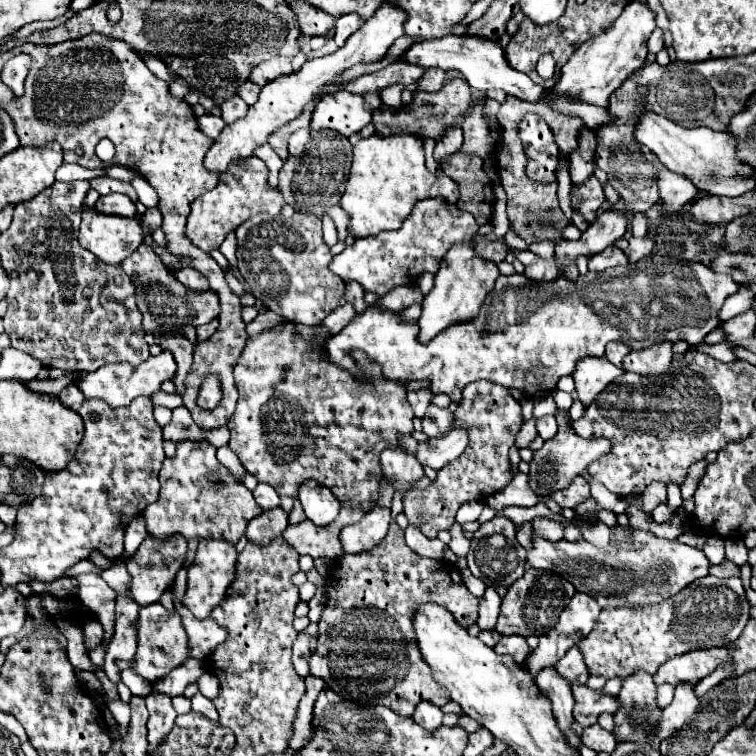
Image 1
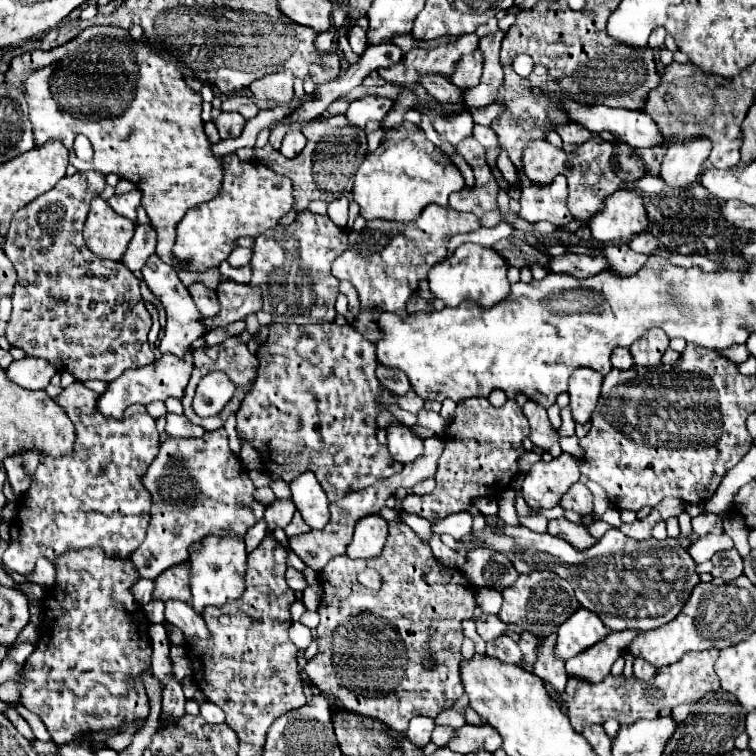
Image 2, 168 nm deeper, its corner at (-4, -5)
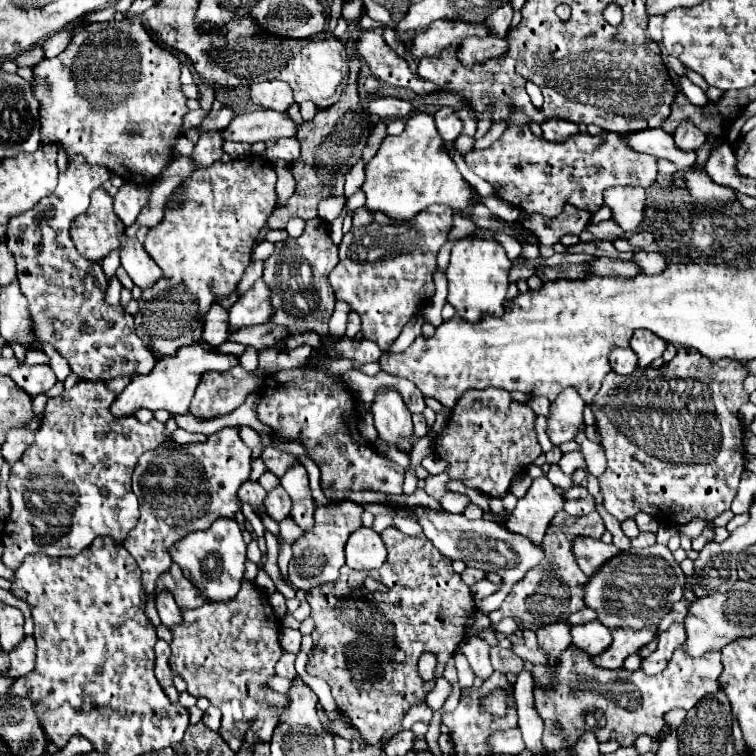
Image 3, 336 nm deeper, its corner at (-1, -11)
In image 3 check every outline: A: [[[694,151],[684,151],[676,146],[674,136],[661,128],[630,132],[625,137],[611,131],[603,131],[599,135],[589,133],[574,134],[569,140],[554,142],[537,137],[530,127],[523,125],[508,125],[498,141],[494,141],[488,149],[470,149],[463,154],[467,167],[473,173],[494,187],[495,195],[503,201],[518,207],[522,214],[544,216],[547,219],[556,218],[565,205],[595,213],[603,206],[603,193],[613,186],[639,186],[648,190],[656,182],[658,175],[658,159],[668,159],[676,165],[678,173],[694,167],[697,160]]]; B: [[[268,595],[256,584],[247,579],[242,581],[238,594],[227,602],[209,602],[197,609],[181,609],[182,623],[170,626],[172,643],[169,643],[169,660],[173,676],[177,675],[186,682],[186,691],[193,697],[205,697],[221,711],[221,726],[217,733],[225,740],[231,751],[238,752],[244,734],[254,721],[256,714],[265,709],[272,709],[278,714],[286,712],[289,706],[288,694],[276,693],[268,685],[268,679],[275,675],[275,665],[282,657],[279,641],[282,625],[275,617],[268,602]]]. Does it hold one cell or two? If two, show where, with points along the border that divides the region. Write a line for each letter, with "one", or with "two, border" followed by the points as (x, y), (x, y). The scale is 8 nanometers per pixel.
A: two, border (624, 137), (623, 140), (632, 149), (658, 158)
B: one

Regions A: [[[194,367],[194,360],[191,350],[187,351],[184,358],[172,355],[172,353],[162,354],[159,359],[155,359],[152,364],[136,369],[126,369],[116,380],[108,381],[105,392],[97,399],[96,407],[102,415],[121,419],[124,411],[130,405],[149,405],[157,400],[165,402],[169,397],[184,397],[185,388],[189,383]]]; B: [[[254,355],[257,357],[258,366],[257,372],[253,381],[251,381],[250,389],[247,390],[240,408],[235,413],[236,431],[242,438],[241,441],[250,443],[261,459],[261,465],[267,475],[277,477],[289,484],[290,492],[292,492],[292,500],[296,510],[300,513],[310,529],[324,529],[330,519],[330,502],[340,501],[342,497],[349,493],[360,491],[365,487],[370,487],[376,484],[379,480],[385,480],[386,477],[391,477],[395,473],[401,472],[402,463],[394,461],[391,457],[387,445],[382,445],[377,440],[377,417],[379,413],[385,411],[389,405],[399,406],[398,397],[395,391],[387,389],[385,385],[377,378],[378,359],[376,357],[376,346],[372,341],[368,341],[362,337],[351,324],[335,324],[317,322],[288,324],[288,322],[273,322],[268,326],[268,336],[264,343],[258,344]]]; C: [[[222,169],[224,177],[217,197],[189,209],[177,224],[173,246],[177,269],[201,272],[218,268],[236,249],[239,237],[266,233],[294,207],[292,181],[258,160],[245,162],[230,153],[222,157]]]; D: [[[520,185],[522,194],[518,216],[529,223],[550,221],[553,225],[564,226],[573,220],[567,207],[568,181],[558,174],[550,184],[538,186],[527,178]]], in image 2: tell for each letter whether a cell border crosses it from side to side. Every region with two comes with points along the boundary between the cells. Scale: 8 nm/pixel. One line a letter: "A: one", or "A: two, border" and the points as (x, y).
A: one
B: two, border (289, 484), (296, 476), (309, 470), (316, 477), (329, 502)
C: one
D: one

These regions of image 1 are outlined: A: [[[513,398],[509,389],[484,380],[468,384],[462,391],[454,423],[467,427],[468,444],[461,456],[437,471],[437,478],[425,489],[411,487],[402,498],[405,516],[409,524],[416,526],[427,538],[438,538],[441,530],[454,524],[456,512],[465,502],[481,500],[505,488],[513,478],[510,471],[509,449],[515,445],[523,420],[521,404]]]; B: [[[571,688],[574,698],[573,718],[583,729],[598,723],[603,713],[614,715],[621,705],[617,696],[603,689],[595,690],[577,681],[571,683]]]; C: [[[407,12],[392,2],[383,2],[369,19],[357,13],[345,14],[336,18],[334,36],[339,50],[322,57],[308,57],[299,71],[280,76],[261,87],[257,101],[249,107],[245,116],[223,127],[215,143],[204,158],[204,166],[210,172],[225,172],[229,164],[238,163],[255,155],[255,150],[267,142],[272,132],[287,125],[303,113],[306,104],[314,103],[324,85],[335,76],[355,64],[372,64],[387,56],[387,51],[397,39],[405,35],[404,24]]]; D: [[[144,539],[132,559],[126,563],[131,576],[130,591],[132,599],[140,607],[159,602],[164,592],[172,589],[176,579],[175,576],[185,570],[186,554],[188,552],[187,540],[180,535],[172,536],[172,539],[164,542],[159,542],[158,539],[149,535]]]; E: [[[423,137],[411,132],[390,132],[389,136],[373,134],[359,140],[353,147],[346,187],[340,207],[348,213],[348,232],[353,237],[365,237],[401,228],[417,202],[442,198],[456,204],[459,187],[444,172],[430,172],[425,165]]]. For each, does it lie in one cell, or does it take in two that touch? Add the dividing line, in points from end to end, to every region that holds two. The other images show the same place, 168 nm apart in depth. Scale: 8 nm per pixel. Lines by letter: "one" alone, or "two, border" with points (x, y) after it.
A: one
B: one
C: two, border (364, 19), (353, 33), (341, 47)
D: one
E: one

